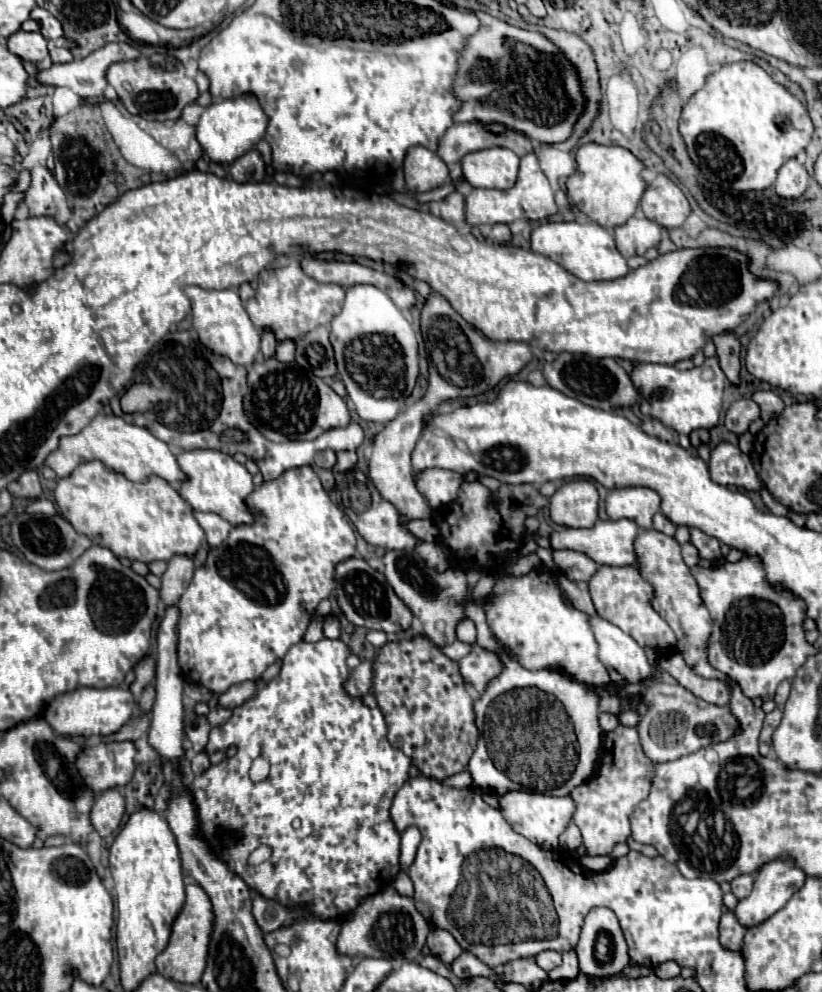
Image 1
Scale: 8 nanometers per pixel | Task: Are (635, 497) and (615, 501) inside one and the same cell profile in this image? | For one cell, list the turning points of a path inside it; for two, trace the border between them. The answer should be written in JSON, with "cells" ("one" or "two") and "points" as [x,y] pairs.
{"cells":"one","points":[[625,498]]}

